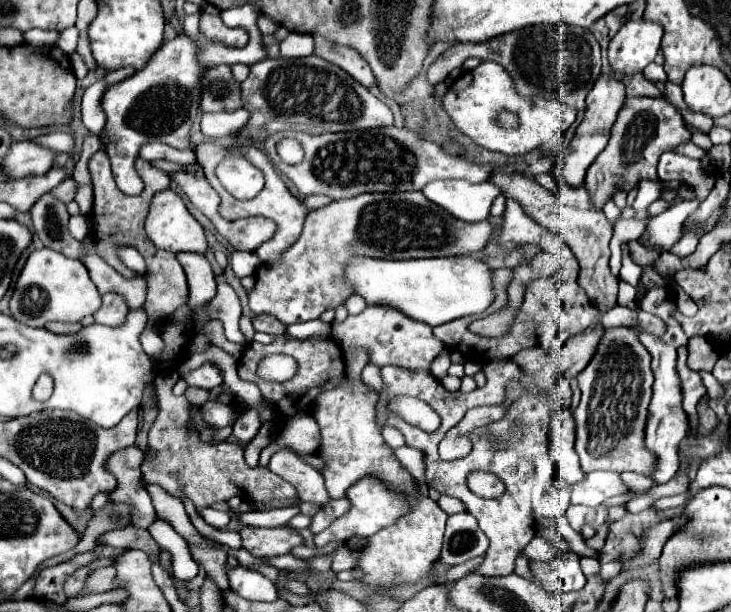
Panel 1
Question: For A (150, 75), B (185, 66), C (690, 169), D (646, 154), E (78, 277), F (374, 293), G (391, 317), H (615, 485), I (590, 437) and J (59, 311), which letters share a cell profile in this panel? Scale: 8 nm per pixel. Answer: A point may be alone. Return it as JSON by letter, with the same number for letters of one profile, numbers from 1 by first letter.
{"A":1,"B":1,"C":2,"D":3,"E":4,"F":5,"G":6,"H":7,"I":8,"J":4}

